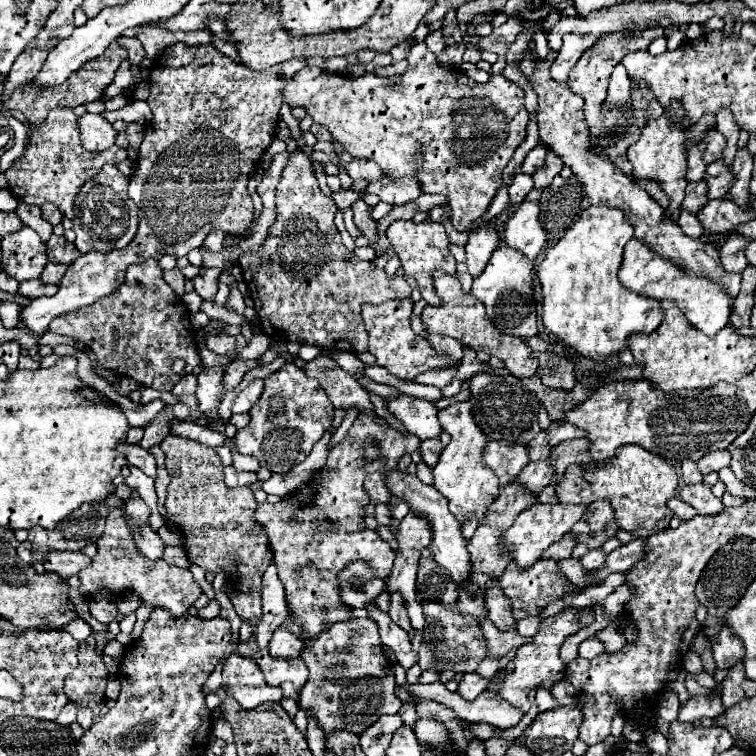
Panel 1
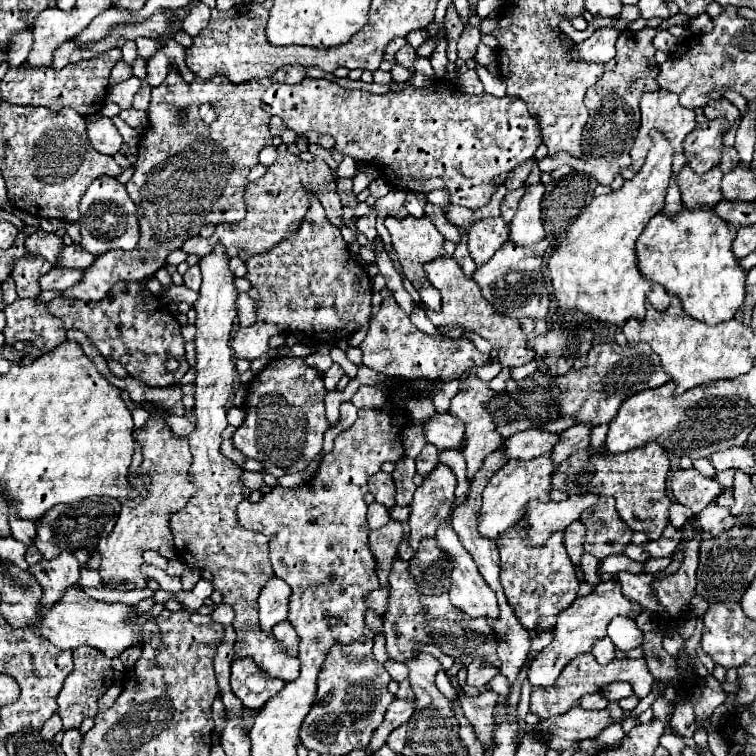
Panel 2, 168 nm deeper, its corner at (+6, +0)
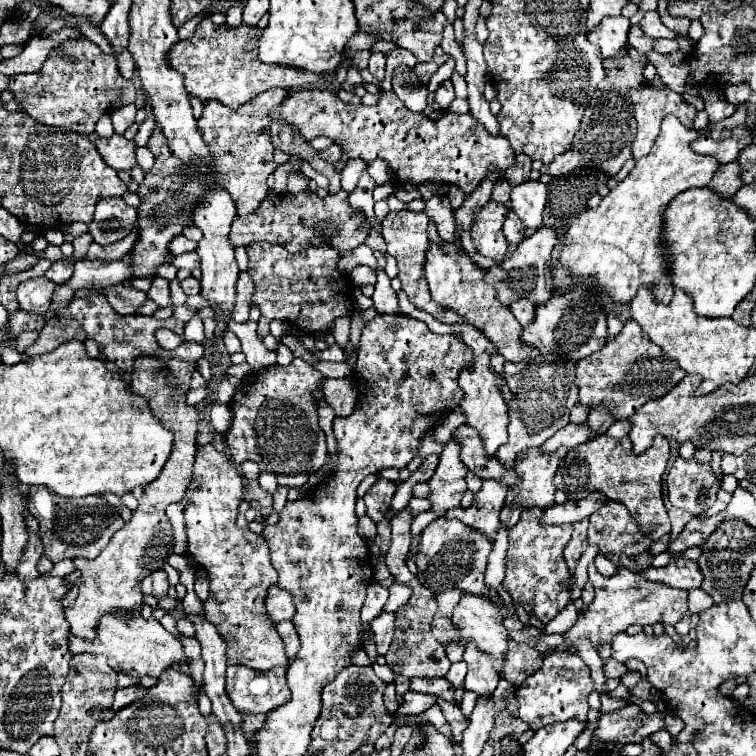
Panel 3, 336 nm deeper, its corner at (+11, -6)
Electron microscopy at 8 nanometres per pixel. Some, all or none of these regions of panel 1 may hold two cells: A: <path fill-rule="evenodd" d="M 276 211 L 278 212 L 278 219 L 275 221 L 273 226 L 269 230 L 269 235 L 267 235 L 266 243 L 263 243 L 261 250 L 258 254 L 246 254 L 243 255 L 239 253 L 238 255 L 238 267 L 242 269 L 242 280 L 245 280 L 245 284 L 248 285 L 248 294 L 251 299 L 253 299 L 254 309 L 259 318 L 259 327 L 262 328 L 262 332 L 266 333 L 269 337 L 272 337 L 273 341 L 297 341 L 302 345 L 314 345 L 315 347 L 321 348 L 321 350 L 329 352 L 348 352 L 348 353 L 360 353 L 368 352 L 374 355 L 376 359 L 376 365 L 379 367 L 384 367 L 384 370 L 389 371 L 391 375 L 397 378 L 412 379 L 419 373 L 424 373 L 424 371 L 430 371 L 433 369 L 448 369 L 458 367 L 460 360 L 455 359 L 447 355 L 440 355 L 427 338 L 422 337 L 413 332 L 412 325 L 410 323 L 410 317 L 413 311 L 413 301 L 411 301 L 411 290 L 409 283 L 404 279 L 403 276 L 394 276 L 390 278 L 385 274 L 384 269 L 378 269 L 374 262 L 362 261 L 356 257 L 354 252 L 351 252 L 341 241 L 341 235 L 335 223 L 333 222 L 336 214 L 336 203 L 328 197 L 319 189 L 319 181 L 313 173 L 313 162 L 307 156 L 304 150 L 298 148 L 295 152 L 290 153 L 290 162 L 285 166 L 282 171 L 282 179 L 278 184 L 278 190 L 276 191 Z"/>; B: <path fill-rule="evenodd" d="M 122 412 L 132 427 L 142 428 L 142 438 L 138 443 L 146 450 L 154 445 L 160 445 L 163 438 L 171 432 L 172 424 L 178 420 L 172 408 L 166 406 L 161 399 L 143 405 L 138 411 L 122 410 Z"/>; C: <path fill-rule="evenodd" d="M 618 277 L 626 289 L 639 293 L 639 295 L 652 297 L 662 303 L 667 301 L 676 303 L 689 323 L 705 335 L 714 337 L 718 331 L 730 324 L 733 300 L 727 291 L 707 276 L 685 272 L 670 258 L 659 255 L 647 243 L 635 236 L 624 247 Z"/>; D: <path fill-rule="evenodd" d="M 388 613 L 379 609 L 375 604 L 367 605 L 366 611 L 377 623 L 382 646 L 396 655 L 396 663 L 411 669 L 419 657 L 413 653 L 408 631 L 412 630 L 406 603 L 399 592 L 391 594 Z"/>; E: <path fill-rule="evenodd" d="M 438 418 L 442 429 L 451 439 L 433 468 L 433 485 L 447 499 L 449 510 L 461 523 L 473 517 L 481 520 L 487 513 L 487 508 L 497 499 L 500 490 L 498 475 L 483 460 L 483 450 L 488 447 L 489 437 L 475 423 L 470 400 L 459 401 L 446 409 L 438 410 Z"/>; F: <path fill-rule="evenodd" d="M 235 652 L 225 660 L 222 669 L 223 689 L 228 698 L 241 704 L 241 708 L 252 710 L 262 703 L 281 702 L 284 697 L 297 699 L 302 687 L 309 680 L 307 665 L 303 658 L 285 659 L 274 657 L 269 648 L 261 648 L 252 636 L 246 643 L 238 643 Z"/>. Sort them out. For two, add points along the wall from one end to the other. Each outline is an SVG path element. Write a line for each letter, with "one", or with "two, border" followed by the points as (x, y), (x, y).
A: two, border (410, 298), (394, 298), (380, 304), (366, 303), (361, 308), (368, 349)
B: two, border (165, 405), (154, 418), (144, 430)
C: one
D: two, border (388, 613), (389, 617), (396, 624), (407, 631)
E: one
F: two, border (234, 652), (241, 656), (251, 657), (265, 680), (270, 685), (277, 686), (283, 697)

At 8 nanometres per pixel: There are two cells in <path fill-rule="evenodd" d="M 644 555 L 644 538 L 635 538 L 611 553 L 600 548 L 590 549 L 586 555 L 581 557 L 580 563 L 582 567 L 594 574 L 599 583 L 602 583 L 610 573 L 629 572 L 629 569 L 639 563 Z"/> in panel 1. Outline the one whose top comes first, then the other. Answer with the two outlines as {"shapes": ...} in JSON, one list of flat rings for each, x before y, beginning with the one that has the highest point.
{"shapes":[[[635,538,630,543,623,544,615,551,608,553,606,566,603,570,595,570,593,573,599,583,602,583,610,573,629,572,629,569,639,563,645,555,644,538]],[[590,549,586,555,581,557,580,563,585,569,589,569,592,573,595,570,603,570,606,566,606,558,608,557,608,552,599,549]]]}

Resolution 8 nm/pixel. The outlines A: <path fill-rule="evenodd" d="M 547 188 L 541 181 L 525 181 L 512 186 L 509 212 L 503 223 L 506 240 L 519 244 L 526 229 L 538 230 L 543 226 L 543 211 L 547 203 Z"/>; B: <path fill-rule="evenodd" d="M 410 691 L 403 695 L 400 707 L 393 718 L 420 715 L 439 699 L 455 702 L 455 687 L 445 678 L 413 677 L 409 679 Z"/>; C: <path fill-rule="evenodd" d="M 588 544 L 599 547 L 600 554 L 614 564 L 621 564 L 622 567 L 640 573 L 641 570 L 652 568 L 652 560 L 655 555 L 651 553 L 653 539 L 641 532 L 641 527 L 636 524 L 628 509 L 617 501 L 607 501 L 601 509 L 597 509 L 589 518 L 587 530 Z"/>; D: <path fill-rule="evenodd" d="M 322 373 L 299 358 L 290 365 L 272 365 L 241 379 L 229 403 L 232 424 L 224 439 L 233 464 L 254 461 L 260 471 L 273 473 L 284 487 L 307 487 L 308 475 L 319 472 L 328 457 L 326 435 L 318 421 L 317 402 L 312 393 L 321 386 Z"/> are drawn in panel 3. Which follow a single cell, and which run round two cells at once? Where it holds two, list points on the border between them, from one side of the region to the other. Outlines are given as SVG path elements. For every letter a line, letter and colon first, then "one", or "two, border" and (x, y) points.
A: two, border (509, 210), (518, 218), (527, 228)
B: two, border (410, 691), (416, 690), (439, 697)
C: one
D: one

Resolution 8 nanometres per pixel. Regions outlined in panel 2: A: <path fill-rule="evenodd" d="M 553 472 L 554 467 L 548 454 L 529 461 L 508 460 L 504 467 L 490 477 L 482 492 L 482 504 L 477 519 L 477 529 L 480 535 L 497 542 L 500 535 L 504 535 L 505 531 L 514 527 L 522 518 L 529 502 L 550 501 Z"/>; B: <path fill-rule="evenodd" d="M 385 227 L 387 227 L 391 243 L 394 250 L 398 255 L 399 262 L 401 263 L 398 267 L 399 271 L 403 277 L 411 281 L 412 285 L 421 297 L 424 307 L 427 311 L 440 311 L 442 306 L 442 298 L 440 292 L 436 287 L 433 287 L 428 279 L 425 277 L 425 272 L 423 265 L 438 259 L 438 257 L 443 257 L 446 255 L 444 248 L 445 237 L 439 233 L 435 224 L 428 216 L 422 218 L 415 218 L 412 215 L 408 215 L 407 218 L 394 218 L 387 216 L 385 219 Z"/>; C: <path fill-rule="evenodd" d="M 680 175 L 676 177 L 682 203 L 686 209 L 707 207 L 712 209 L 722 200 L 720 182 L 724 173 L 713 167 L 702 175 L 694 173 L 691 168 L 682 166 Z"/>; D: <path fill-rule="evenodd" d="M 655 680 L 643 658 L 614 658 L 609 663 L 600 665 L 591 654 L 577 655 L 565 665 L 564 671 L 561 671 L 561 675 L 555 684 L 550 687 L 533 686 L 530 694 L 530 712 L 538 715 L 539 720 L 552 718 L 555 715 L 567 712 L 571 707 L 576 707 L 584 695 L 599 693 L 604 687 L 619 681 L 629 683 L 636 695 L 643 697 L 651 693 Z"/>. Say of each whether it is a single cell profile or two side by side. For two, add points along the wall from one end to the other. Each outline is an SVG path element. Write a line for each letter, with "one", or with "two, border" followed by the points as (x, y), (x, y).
A: one
B: one
C: one
D: one

